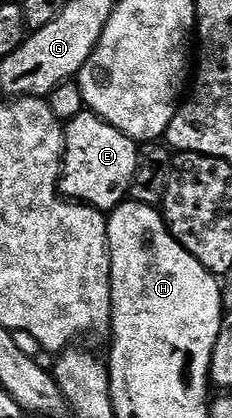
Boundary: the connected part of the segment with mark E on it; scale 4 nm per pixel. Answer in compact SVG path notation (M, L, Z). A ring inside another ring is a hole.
M89 109L72 117L65 124L64 134L66 152L62 155L62 173L58 177L59 192L73 202L96 207L103 213L113 211L130 194L139 144Z

